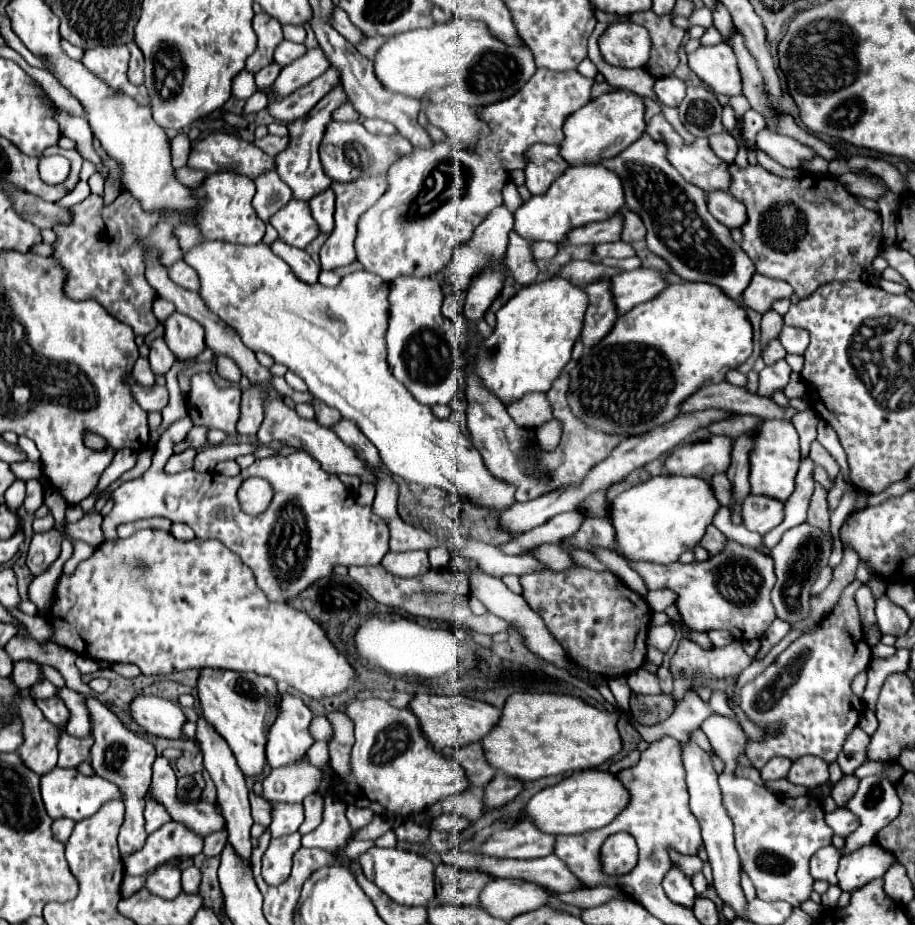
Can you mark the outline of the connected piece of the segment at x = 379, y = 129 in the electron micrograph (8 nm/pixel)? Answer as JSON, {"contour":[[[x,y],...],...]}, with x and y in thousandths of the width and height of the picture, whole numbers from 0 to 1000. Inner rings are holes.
{"contour":[[[399,130],[397,132],[397,136],[401,138],[401,143],[405,143],[405,145],[432,145],[434,143],[434,138],[430,136],[430,134],[425,134],[425,132],[421,132],[421,130]]]}

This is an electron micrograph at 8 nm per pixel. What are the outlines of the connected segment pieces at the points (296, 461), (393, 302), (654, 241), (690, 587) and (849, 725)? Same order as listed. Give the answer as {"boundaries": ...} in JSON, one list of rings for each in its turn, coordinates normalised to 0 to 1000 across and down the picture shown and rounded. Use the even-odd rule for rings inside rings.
{"boundaries":[[[[202,450],[193,456],[187,458],[187,463],[176,471],[176,476],[169,482],[167,489],[167,502],[165,506],[148,519],[134,521],[126,532],[123,541],[126,547],[123,551],[113,559],[111,573],[114,586],[127,584],[129,582],[126,572],[134,564],[145,564],[152,560],[165,560],[165,558],[180,558],[187,564],[202,564],[211,571],[215,582],[235,582],[242,588],[246,588],[252,597],[261,599],[261,603],[277,614],[277,621],[281,625],[283,636],[292,642],[294,649],[301,651],[314,651],[316,646],[329,642],[333,636],[342,631],[342,627],[355,625],[364,618],[366,610],[375,612],[399,612],[399,610],[414,610],[425,592],[425,571],[421,562],[410,558],[403,547],[392,547],[386,541],[386,534],[373,523],[373,519],[364,512],[357,512],[349,506],[349,499],[333,489],[320,489],[316,493],[296,493],[296,495],[285,495],[279,497],[272,506],[263,508],[261,515],[248,517],[239,510],[213,510],[213,508],[202,508],[196,512],[180,512],[178,504],[189,491],[189,483],[192,479],[200,477],[204,472],[204,467],[209,465],[209,454]],[[281,515],[287,517],[296,523],[298,528],[298,541],[294,549],[283,556],[274,558],[268,556],[261,547],[259,541],[259,530],[266,519]]],[[[475,301],[432,303],[425,316],[425,350],[421,359],[423,391],[427,404],[440,413],[449,426],[467,439],[491,437],[506,422],[504,381],[493,346],[482,339],[484,314]]],[[[703,145],[683,164],[657,173],[657,177],[679,190],[685,225],[696,229],[707,246],[705,262],[709,272],[725,279],[742,301],[753,305],[777,305],[790,311],[801,324],[808,324],[825,296],[825,285],[821,285],[821,279],[808,264],[801,268],[797,246],[775,231],[770,208],[751,199],[751,195],[733,182],[727,166],[729,160],[725,160],[725,156]]],[[[795,586],[795,595],[788,601],[775,603],[764,610],[709,610],[709,608],[687,608],[685,610],[698,618],[709,638],[733,636],[740,640],[740,657],[746,672],[760,683],[775,683],[795,679],[808,694],[819,694],[832,690],[840,675],[847,670],[847,659],[843,653],[843,636],[847,631],[845,605],[832,597],[816,590],[805,590]]],[[[939,627],[930,629],[891,683],[869,692],[830,731],[810,744],[812,770],[825,783],[832,787],[838,781],[856,783],[849,796],[838,796],[836,802],[816,804],[816,819],[827,832],[847,817],[869,824],[871,819],[886,815],[908,826],[915,822],[926,796],[939,783],[943,759],[932,750],[930,737],[939,726],[948,724],[952,716],[952,701],[943,694],[939,659],[934,653],[939,634]],[[867,720],[871,724],[867,724]]]]}

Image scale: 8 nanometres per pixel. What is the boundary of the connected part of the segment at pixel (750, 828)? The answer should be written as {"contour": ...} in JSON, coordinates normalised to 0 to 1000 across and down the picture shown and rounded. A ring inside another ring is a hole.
{"contour":[[[799,841],[790,856],[790,869],[803,891],[803,917],[810,928],[810,938],[821,949],[827,971],[836,975],[856,973],[864,979],[873,979],[875,975],[884,973],[889,964],[889,949],[884,945],[884,928],[899,915],[908,912],[910,897],[899,886],[899,869],[895,863],[889,861],[873,861],[873,863],[860,863],[858,865],[849,858],[840,858],[836,850],[827,850],[825,845],[816,841]]]}

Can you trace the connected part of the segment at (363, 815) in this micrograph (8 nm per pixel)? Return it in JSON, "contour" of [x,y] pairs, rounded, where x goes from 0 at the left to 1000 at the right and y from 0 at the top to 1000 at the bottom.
{"contour":[[[381,869],[381,871],[379,871],[377,882],[379,882],[379,886],[381,886],[384,895],[386,895],[386,897],[392,897],[392,895],[397,895],[401,889],[405,889],[408,878],[405,878],[405,876],[401,876],[401,874],[388,874],[388,871],[384,871],[384,869]]]}

